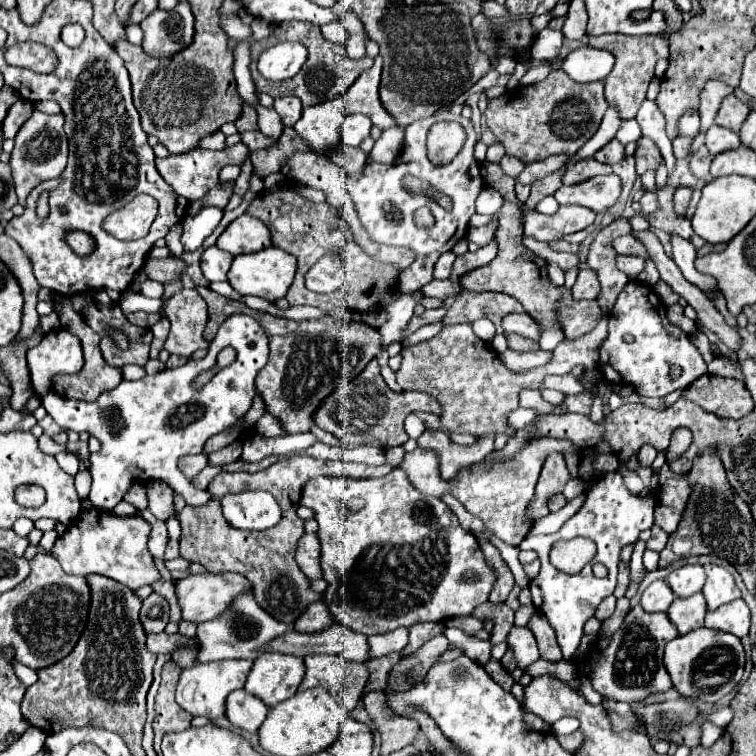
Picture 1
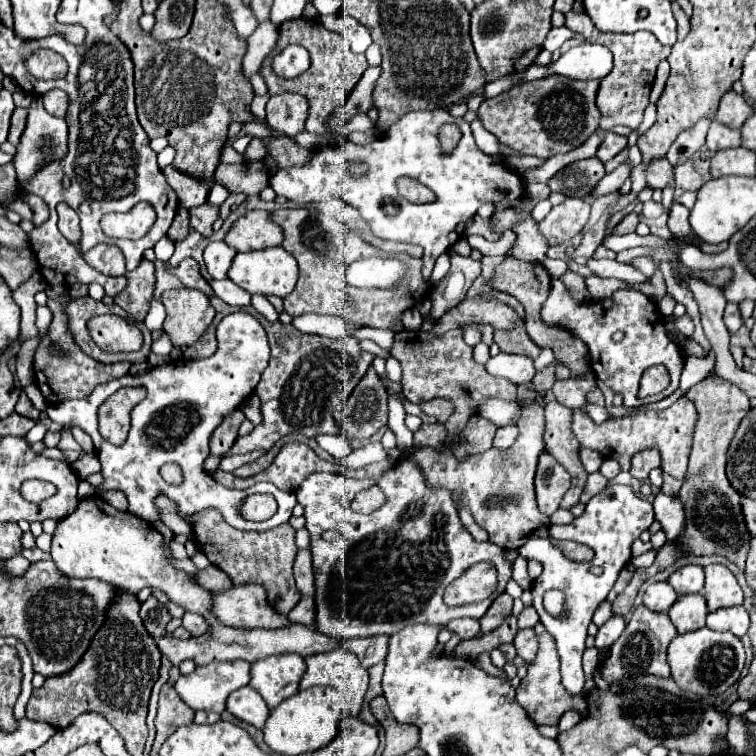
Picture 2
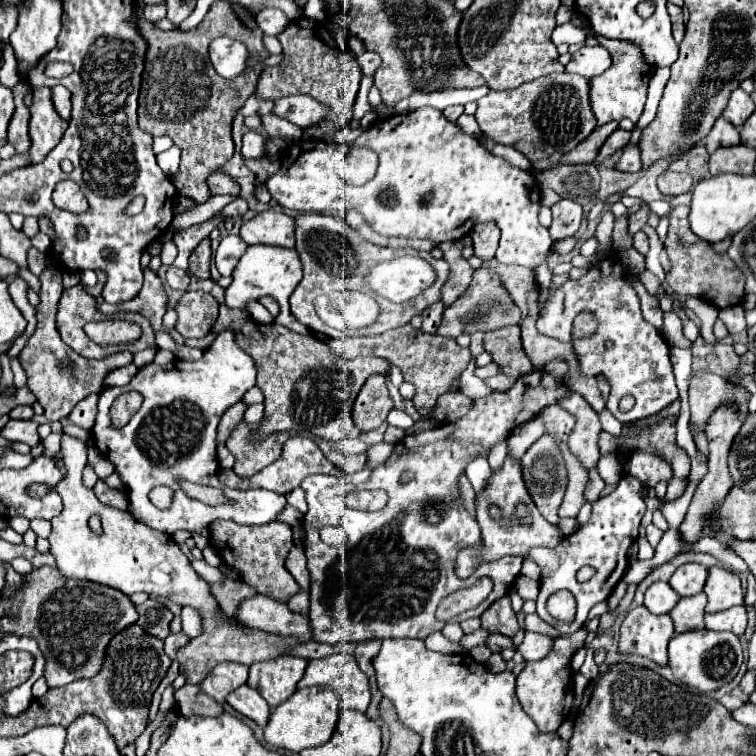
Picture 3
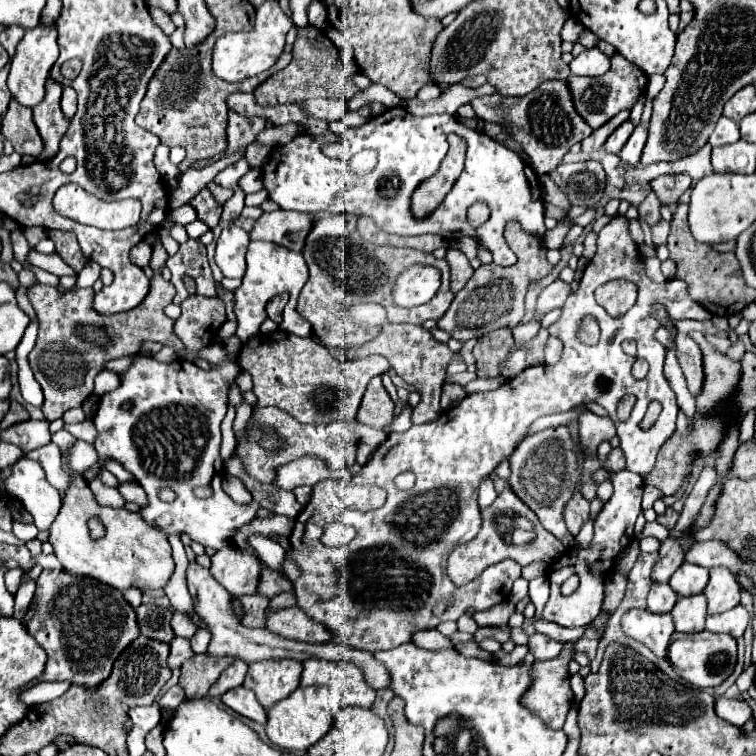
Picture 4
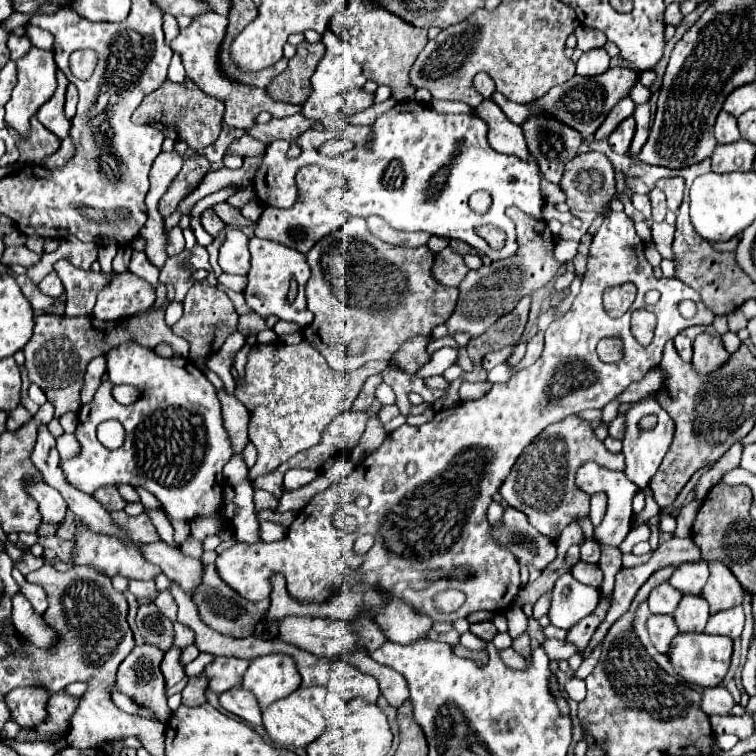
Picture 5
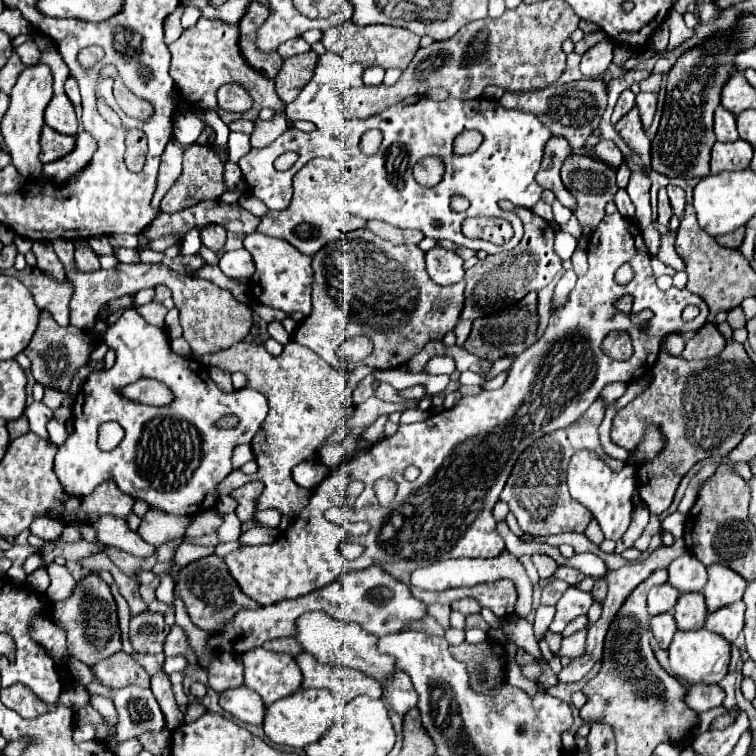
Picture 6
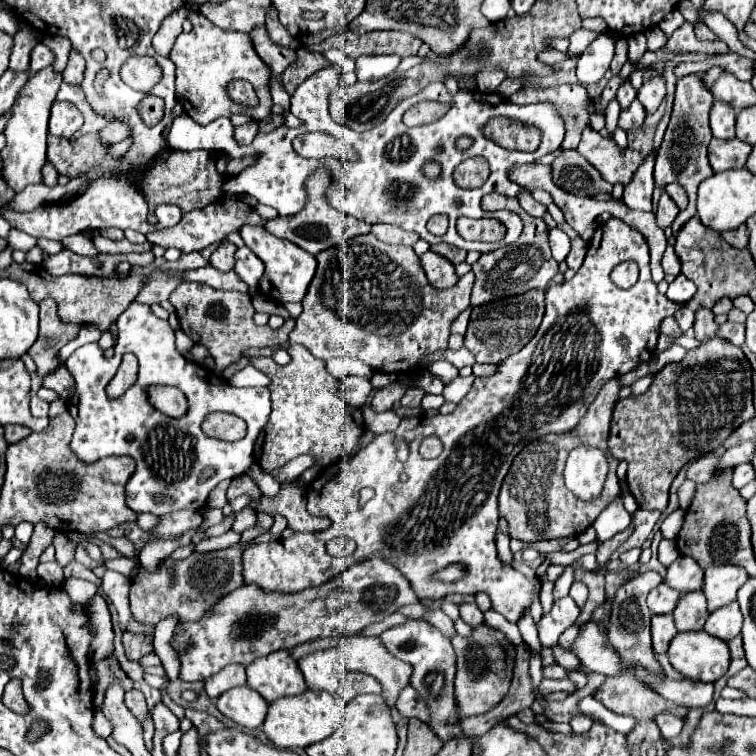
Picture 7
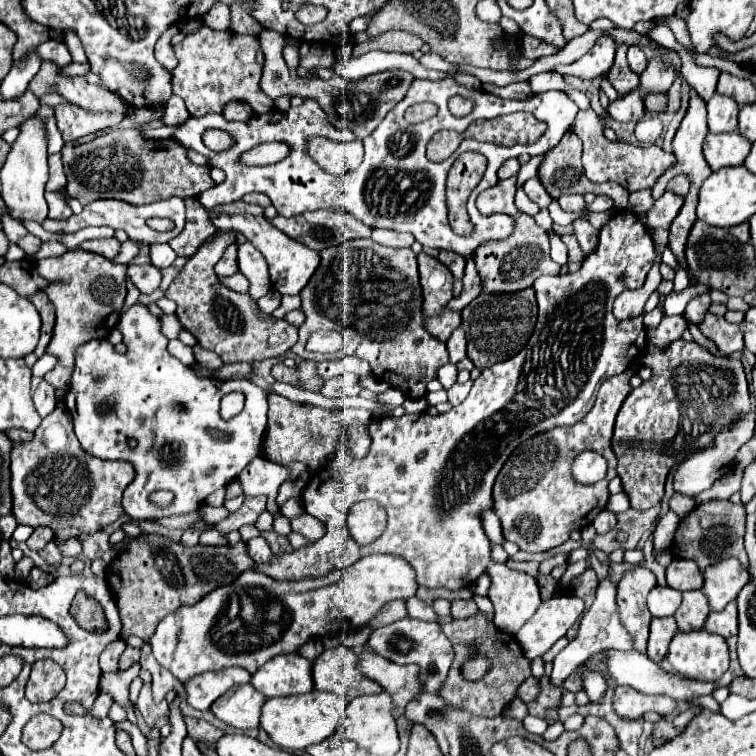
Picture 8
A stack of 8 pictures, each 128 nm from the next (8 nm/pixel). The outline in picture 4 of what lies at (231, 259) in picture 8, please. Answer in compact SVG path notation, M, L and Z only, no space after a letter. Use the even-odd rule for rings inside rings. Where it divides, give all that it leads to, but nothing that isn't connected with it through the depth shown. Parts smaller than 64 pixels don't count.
M204 188L190 204L192 204L192 208L196 210L198 220L202 220L210 230L212 230L214 226L218 226L220 214L222 214L222 206L214 200L214 196L210 194L208 188Z

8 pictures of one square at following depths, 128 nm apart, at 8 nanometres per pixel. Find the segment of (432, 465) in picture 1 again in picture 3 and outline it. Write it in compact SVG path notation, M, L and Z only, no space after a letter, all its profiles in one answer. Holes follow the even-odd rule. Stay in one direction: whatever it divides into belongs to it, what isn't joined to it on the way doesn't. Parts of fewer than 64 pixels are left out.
M506 458L504 466L492 474L490 478L490 486L478 496L476 500L476 520L482 528L482 550L464 550L458 554L456 558L456 566L454 566L454 574L458 578L468 578L478 564L482 562L492 562L492 560L498 560L502 556L520 556L520 558L526 558L526 554L530 552L530 548L534 546L558 546L558 542L564 538L562 532L552 526L550 522L546 522L540 512L536 510L534 502L530 500L528 496L528 490L524 486L524 480L522 480L522 468L520 468L520 462L514 462L512 458ZM518 504L524 504L532 516L532 524L520 524L516 518L514 518L514 510Z

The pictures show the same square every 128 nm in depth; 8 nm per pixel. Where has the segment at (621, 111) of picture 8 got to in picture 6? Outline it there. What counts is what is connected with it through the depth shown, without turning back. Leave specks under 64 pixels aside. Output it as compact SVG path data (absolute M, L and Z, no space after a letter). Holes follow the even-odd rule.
M636 106L616 124L616 130L640 154L642 164L647 167L646 172L651 170L651 141L644 134L644 128L642 128L642 122L640 122L640 114L638 114ZM639 171L632 174L626 192L628 192L632 204L636 206L634 220L638 222L640 228L648 226L652 222L652 212L650 212L650 179L646 172Z

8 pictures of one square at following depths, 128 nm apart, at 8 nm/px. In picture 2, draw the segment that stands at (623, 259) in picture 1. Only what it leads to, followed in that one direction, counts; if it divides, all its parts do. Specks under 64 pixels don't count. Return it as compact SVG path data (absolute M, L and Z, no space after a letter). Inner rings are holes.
M642 256L642 258L636 258L634 262L632 262L632 266L634 268L638 268L642 274L646 274L646 276L652 276L654 274L654 270L656 270L656 262L650 258L650 256Z

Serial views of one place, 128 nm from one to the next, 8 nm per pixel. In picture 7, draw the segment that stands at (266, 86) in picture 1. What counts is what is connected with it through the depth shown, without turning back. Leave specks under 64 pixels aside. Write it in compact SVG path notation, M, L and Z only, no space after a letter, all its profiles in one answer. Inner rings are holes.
M300 48L296 62L290 66L290 70L286 70L280 76L280 80L282 80L284 88L290 90L290 94L292 94L298 84L302 84L308 76L316 74L318 70L322 70L326 66L330 66L330 62L322 56L322 52L310 52L310 50Z

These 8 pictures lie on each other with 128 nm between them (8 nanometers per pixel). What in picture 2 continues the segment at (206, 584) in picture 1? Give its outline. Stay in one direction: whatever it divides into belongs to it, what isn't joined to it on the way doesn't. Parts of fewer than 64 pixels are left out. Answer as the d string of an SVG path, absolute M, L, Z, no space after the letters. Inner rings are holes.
M258 584L232 586L222 594L212 594L214 614L226 626L244 628L284 628L290 624L288 616L278 614L266 602L266 590Z

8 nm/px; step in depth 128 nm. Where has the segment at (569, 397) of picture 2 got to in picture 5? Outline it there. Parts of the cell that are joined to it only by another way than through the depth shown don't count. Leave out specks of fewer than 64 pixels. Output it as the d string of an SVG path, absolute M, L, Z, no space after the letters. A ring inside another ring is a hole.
M624 404L620 406L618 410L618 416L610 422L610 436L612 438L624 438L624 430L626 430L626 410L630 408L630 404Z

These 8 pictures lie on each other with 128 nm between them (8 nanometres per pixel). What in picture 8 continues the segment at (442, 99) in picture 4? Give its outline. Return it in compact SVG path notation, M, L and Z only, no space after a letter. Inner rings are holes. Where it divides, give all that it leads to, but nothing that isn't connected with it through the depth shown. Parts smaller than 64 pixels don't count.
M514 82L508 86L496 86L496 84L484 84L482 86L486 92L492 92L500 98L510 98L510 100L518 100L518 98L530 98L530 84L528 82Z

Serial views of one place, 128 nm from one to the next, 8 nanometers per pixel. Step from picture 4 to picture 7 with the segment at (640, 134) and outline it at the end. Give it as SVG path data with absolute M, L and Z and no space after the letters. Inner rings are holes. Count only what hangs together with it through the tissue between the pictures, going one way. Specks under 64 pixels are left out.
M654 76L654 78L646 80L642 84L642 88L638 90L638 100L642 102L642 106L646 108L648 114L656 112L656 108L664 100L664 96L666 96L666 80L662 76Z

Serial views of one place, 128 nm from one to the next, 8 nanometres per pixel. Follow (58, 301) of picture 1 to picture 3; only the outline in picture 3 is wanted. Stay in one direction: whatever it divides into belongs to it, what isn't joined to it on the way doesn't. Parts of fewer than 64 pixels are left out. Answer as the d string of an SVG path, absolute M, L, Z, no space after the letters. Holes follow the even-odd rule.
M46 268L40 274L40 304L36 308L38 324L30 342L18 356L22 368L28 374L28 388L42 404L44 416L48 420L60 420L62 416L68 416L80 400L84 400L88 394L96 394L102 390L102 382L108 372L120 366L128 366L132 362L130 352L110 354L110 358L102 358L102 360L88 360L76 354L74 350L70 350L66 342L62 342L56 330L56 310L58 310L58 300L62 296L62 290L64 288L62 288L60 270Z

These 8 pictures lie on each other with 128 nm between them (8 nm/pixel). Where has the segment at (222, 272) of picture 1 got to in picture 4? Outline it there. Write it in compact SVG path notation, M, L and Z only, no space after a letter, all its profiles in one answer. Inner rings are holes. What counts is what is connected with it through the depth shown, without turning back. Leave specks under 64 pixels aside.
M230 224L222 230L216 244L216 264L226 278L242 278L246 272L246 248L250 236L246 230Z

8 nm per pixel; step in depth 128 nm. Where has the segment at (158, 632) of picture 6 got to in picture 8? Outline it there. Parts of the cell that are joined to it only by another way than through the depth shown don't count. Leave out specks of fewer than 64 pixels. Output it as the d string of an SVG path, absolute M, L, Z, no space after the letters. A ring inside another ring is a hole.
M128 646L128 648L124 650L124 654L120 656L120 664L118 664L118 668L120 668L120 670L126 670L126 668L130 668L134 662L138 662L138 660L140 660L140 650Z

